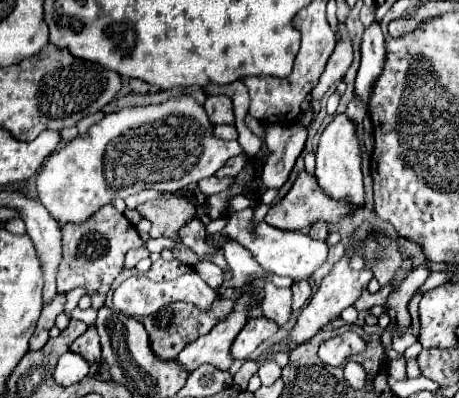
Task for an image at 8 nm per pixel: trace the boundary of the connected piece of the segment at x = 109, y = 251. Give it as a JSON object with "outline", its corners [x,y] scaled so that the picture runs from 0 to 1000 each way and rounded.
{"outline":[[[244,515],[218,525],[192,560],[148,565],[135,570],[135,656],[126,671],[126,736],[148,736],[166,721],[183,721],[187,736],[200,746],[200,771],[218,776],[231,756],[235,726],[253,691],[266,681],[266,656],[275,631],[305,621],[320,623],[327,636],[351,636],[357,623],[377,631],[381,608],[362,595],[325,598],[309,606],[296,570],[275,550],[270,538],[257,535]]]}

